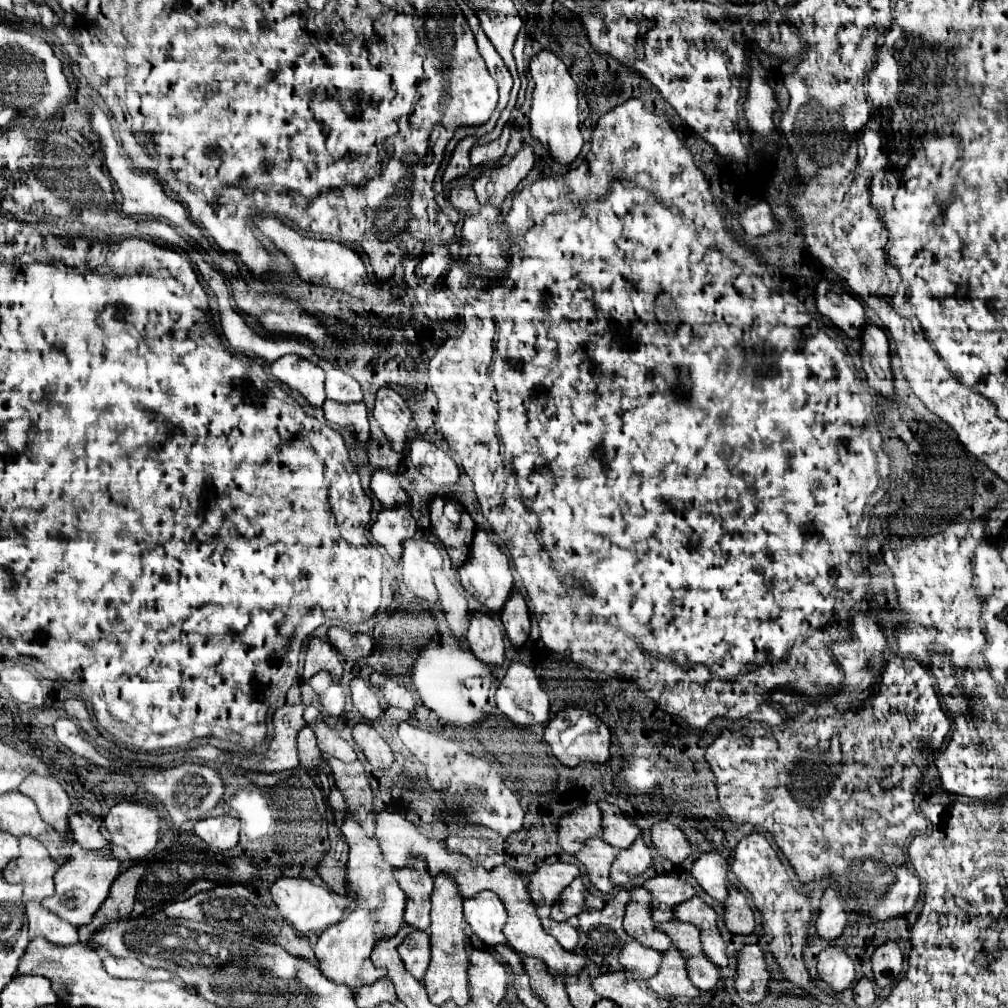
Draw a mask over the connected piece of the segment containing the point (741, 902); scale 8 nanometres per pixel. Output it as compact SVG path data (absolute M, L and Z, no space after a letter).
M729 887L729 897L725 901L725 923L731 933L739 935L751 935L757 927L747 897L735 887Z

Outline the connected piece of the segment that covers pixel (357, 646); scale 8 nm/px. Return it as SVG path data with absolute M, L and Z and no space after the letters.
M331 627L327 633L329 641L333 647L337 647L343 655L347 657L365 657L373 651L373 639L365 633L353 633L349 629L341 629L341 627Z

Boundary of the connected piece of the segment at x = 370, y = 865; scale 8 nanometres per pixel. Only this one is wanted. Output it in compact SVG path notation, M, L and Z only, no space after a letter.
M347 811L345 815L341 831L349 843L347 881L357 895L357 909L347 919L325 929L319 935L317 943L313 945L313 951L317 957L319 971L331 981L349 985L349 989L353 989L353 995L357 995L359 985L371 985L379 977L385 977L385 969L373 967L369 955L371 955L373 943L381 933L389 933L391 937L397 933L399 927L405 925L403 921L405 893L401 893L401 887L393 877L393 867L385 861L385 857L381 857L381 847L377 845L377 839L365 833L365 829L353 817L351 811Z

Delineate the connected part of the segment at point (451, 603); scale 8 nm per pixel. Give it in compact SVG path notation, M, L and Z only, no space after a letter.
M435 571L433 573L435 577L435 585L437 585L437 591L439 591L439 609L443 609L447 613L447 621L449 621L449 629L455 637L463 639L467 627L469 627L469 621L467 621L467 613L469 613L469 607L467 607L467 599L465 595L461 593L461 589L457 589L443 571Z

